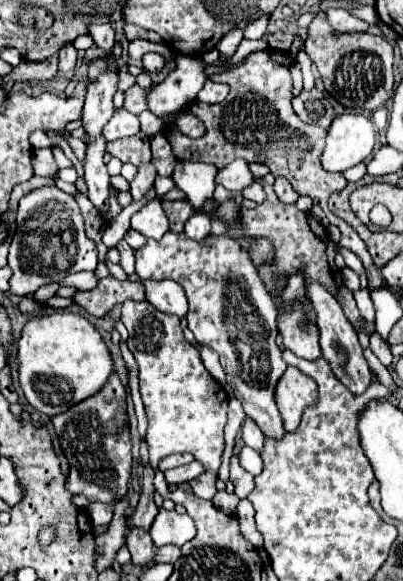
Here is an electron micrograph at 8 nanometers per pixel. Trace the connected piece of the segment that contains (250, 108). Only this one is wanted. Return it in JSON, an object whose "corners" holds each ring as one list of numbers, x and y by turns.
{"corners":[[268,49,268,51,250,53,240,65,236,65,220,75,210,77,212,81,222,81,222,83,230,85,228,99,224,99,218,105,208,105,208,103,200,103,200,101,190,103,190,111,196,117,200,117,206,125,204,137,190,139,172,125,165,125,161,133,172,143,172,149,178,159,202,161,202,163,210,163,218,169,224,169,234,159,244,159,248,163,260,161,260,163,268,165,268,169,274,177,278,177,278,175,286,177,300,195,308,195,308,197,316,199,320,203,322,211,326,213,328,221,332,225,340,227,340,231,342,231,340,245,354,251,362,259,362,263,368,271,366,273,368,281,370,281,368,289,382,287,384,277,372,265,372,257,366,251,364,241,354,233,354,229,346,221,336,217,326,205,330,193,342,191,348,181,344,179,342,173,330,173,320,167,320,155,324,151,328,131,322,127,316,127,316,125,306,125,292,109,292,97,294,97,292,95,292,75,290,75,292,63,294,61,284,51]]}

